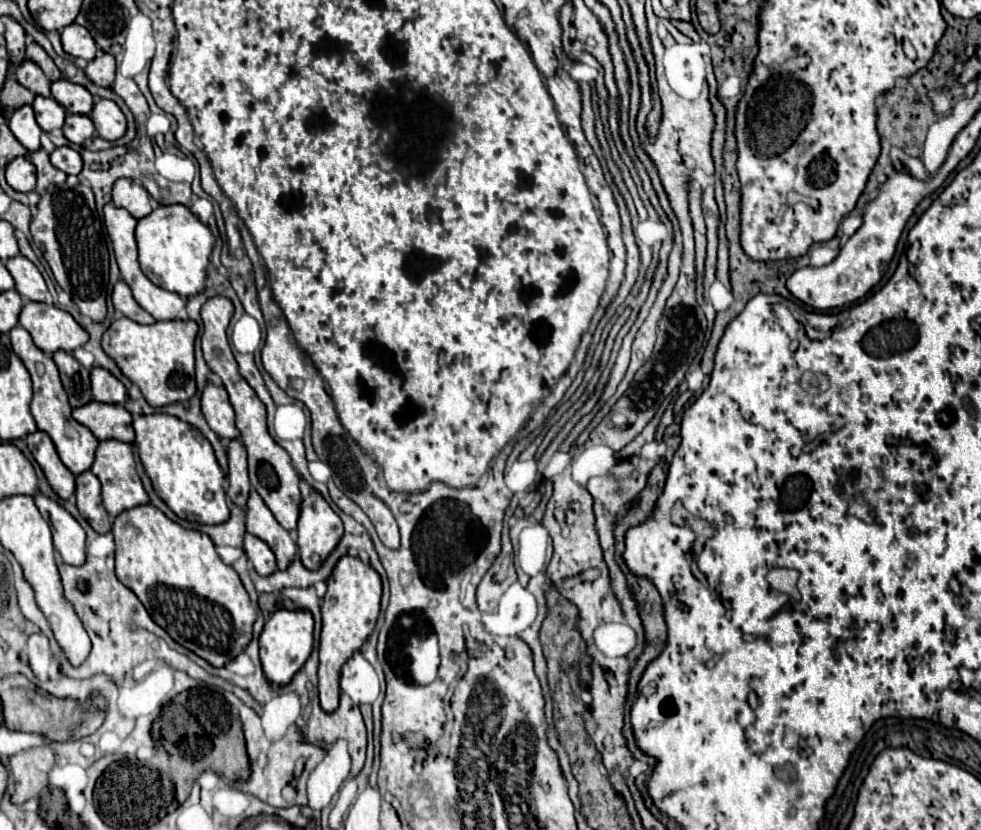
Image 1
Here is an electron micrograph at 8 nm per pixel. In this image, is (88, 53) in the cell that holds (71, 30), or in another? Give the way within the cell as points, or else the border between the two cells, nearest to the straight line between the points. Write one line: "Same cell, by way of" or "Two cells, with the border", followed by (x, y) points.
Same cell, by way of (82, 41)

